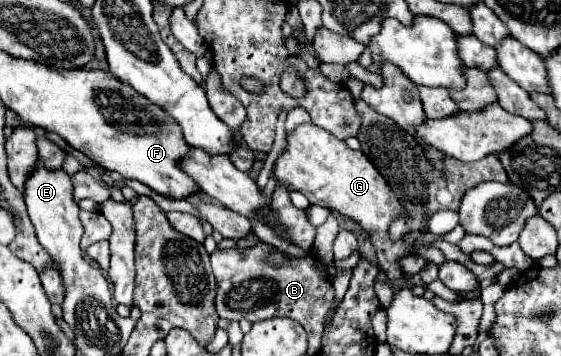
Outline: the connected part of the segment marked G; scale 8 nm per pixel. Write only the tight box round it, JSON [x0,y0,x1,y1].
[274,124,412,282]

